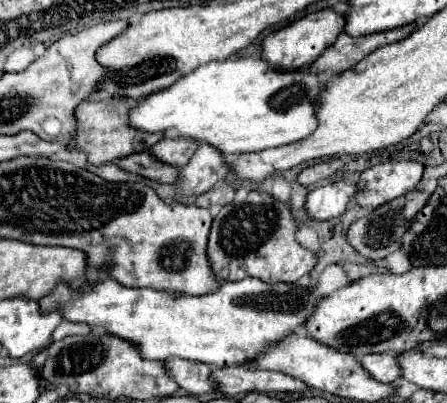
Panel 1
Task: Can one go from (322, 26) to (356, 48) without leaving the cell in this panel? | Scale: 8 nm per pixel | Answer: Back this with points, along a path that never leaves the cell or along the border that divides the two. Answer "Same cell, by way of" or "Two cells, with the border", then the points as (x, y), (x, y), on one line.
Two cells, with the border (306, 69), (343, 32)

